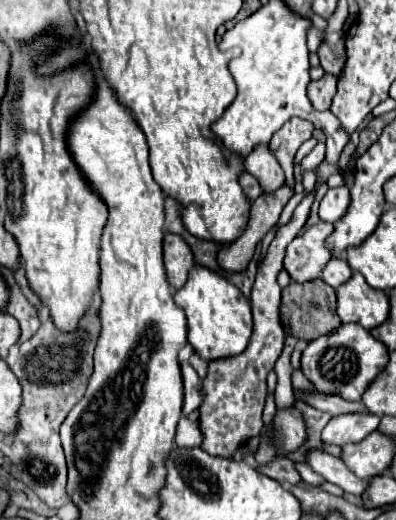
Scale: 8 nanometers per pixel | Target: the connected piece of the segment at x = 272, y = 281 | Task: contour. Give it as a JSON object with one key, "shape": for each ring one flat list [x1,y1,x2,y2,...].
{"shape":[[314,192,308,194,296,206,292,220,286,226,278,228,262,264,258,266,258,276,252,290,252,298,250,298,252,314,254,314,254,332,248,348,244,350,244,354,210,362,208,376,204,378,206,396,200,406,200,432,204,436,200,448,208,452,210,456,234,458,240,446,244,446,248,440,258,436,258,432,264,426,262,410,264,410,264,398,266,398,266,376,274,368,276,358,280,356,284,348,284,330,280,324,280,286,276,282,276,276,282,270,286,246,300,234,308,218,312,198,314,198]]}

